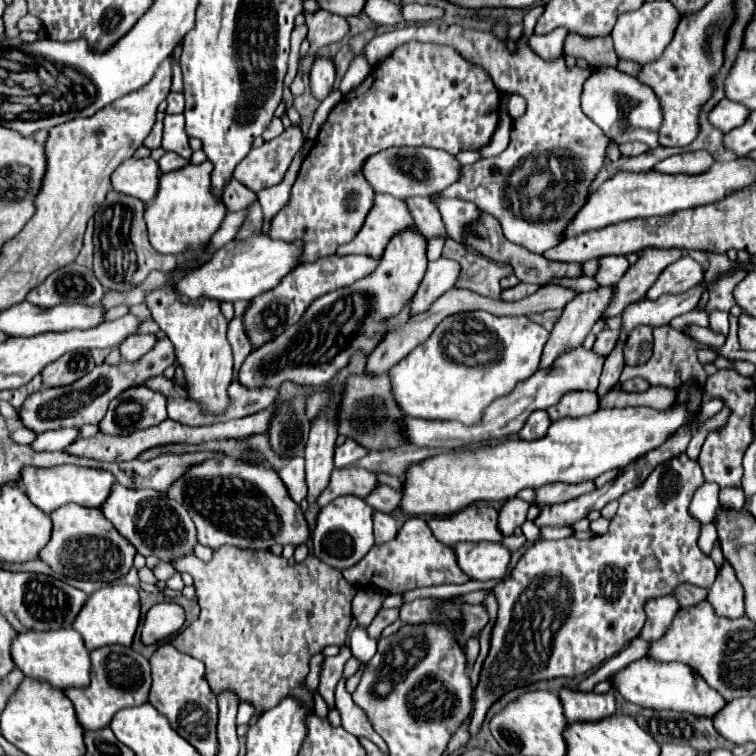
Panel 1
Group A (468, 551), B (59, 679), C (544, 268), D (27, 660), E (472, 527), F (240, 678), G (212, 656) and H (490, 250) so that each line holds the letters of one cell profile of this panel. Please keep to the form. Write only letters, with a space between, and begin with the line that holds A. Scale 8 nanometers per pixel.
A
B D
C H
E
F G

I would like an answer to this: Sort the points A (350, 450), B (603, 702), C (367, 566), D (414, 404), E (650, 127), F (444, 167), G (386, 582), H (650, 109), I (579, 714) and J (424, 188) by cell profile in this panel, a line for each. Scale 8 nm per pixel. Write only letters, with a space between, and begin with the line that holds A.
A
B I
C G
D
E H
F J

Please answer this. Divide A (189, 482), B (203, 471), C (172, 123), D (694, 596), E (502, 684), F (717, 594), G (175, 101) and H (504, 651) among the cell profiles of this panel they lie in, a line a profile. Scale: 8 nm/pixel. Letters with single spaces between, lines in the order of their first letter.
A B
C
D
E H
F
G

